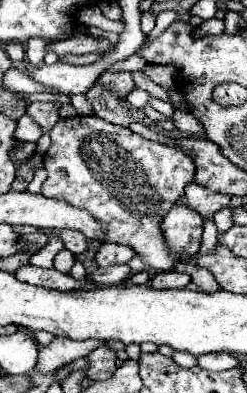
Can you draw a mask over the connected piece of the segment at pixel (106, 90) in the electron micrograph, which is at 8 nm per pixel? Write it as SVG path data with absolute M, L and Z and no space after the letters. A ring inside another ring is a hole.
M105 72L97 84L87 92L95 116L128 127L133 122L131 111L126 107L123 96L135 88L131 72Z

